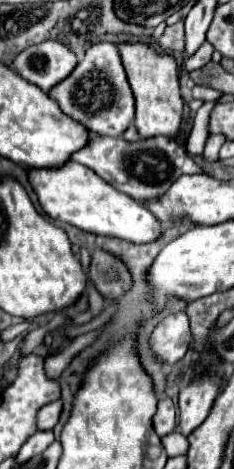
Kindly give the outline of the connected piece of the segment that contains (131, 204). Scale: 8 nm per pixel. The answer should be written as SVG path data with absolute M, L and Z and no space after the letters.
M67 161L65 167L59 169L31 169L29 181L39 197L43 211L51 219L65 221L81 231L103 237L117 237L137 245L151 243L163 233L163 225L151 215L151 211L145 209L145 205L107 185L107 181L99 179L95 171L79 163Z

